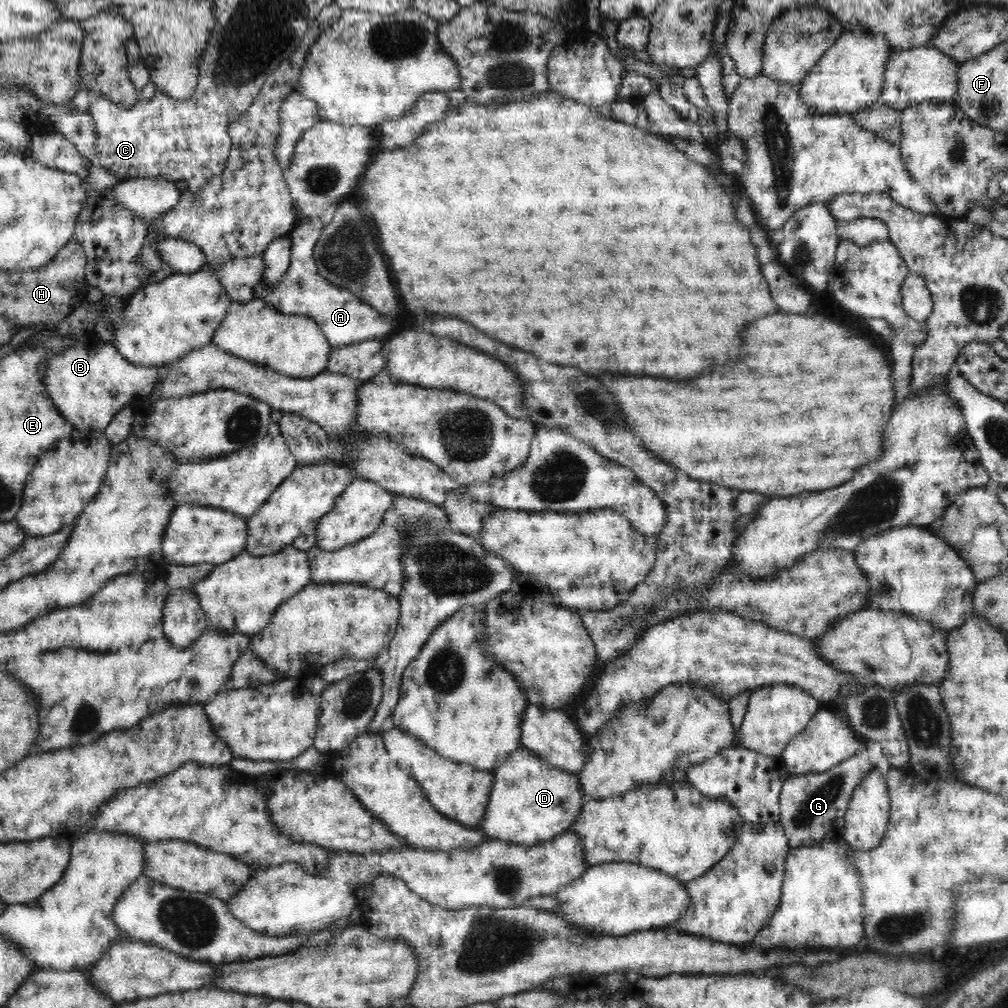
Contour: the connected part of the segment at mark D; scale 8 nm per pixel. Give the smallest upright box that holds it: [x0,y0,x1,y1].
[479,747,586,846]

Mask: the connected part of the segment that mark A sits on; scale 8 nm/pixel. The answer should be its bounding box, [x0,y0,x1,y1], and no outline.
[255,218,392,347]

